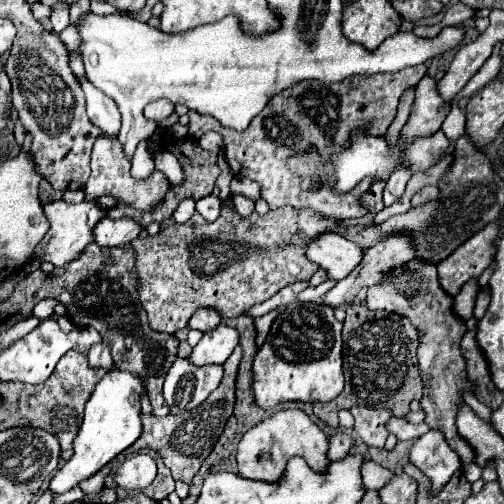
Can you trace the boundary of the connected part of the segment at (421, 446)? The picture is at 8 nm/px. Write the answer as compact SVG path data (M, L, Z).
M430 430L410 450L410 462L416 464L432 480L434 492L448 482L448 478L462 466L460 456L448 446L440 430Z

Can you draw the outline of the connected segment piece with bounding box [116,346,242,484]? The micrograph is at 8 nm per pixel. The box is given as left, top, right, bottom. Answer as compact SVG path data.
M238 346L230 358L226 360L226 372L224 372L224 380L220 382L220 386L210 394L210 398L198 406L192 412L186 414L168 414L164 418L158 418L154 414L142 414L142 436L140 436L140 444L132 444L128 450L124 450L116 460L122 462L124 458L128 458L130 454L138 452L134 446L142 448L150 448L156 450L160 454L160 458L164 460L164 464L172 470L174 480L184 480L186 484L192 484L192 478L196 476L196 472L200 470L202 462L208 458L208 454L212 452L214 444L218 442L218 438L224 432L224 426L228 422L228 418L234 412L234 404L236 404L236 378L238 378L238 366L242 360L242 346Z

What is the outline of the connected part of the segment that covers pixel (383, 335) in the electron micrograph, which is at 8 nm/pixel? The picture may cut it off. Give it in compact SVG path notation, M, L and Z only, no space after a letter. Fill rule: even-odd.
M350 304L342 336L346 386L332 402L314 404L314 414L334 428L338 426L336 412L352 406L388 406L394 410L394 416L406 416L410 402L422 398L422 378L416 366L420 332L410 318L386 310L368 310L364 304Z

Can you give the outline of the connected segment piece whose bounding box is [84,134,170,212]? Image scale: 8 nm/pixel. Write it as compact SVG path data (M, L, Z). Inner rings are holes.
M100 134L96 138L94 150L92 150L92 174L84 186L86 192L86 200L96 200L100 196L114 196L118 198L120 204L128 204L140 212L150 212L154 210L166 196L166 192L170 190L170 182L166 178L164 172L160 172L158 168L144 180L138 180L130 174L130 160L124 154L124 146L118 140L118 136L106 136Z

